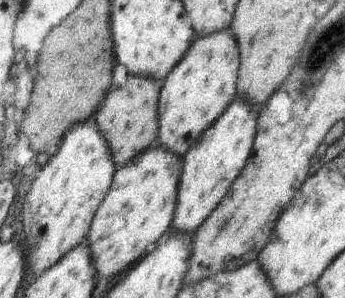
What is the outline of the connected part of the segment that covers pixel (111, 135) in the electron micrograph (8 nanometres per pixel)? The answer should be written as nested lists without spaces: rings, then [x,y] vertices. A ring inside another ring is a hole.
[[[127,76],[125,87],[113,87],[93,119],[108,143],[116,171],[153,147],[158,139],[158,99],[162,82],[143,76]]]

